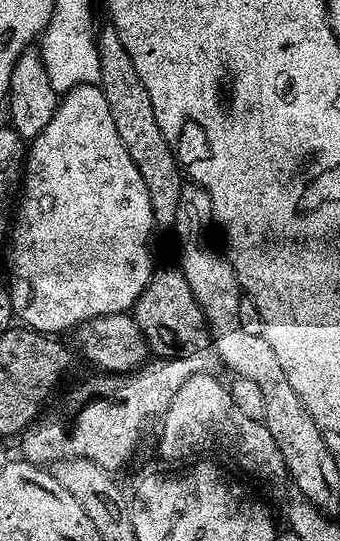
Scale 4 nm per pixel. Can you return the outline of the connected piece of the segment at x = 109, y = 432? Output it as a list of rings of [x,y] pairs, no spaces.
[[[184,355],[178,359],[163,359],[160,357],[150,358],[141,364],[136,371],[128,373],[93,373],[82,383],[77,383],[61,399],[61,404],[53,412],[42,414],[32,425],[25,428],[20,436],[20,458],[27,463],[49,465],[58,459],[90,459],[110,473],[117,473],[120,467],[129,463],[145,426],[153,418],[164,416],[165,410],[171,405],[175,393],[179,393],[183,381],[187,377],[196,375],[202,370],[202,360],[197,357]]]

